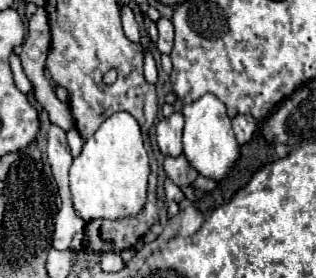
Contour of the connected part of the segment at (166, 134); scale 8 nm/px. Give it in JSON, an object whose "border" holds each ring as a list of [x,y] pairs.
{"border":[[[174,112],[170,118],[162,118],[156,126],[156,144],[164,156],[180,156],[182,154],[182,114]]]}

